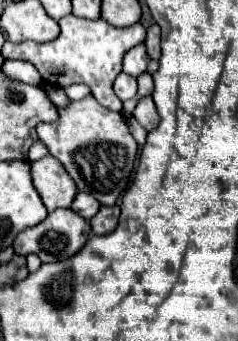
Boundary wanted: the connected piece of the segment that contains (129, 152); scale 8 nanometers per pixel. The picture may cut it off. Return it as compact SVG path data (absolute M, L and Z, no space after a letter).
M92 95L70 101L68 107L58 109L58 115L58 123L38 123L38 139L44 141L50 155L64 165L78 191L94 195L102 205L114 205L130 183L138 153L138 145L130 135L124 117L102 107Z

